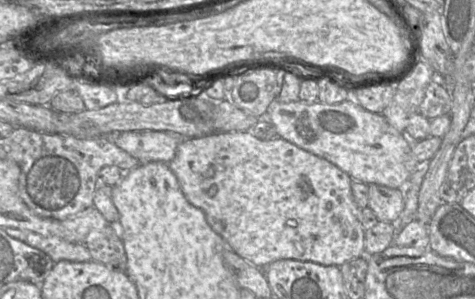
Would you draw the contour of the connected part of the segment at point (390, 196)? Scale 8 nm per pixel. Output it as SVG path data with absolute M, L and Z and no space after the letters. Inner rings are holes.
M368 184L368 206L378 221L391 222L399 218L404 209L404 195L400 189Z

